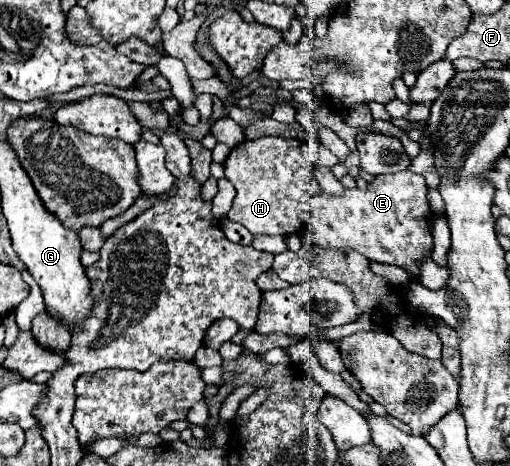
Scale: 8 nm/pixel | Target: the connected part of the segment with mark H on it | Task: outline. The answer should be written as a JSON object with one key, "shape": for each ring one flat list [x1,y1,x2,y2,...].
{"shape":[[259,137,243,141,233,147,225,161,225,177,233,183,237,195,227,219,241,223,253,235,291,235,299,233,309,217,309,199,305,197,305,185,309,195,319,191,317,181,301,163,299,139,285,137]]}

